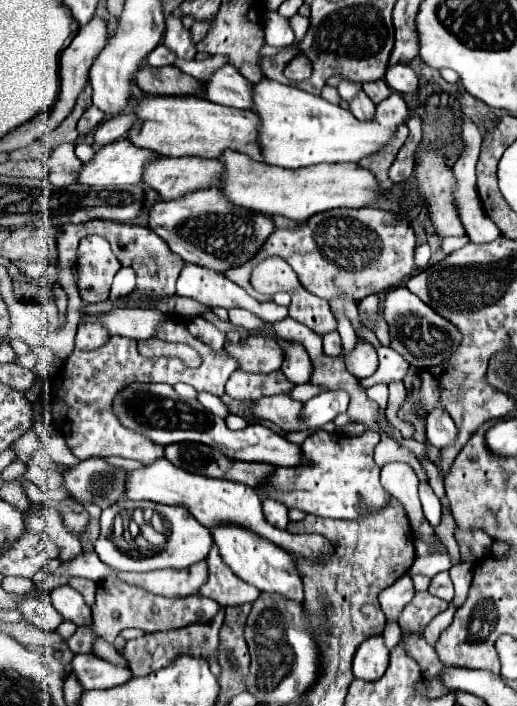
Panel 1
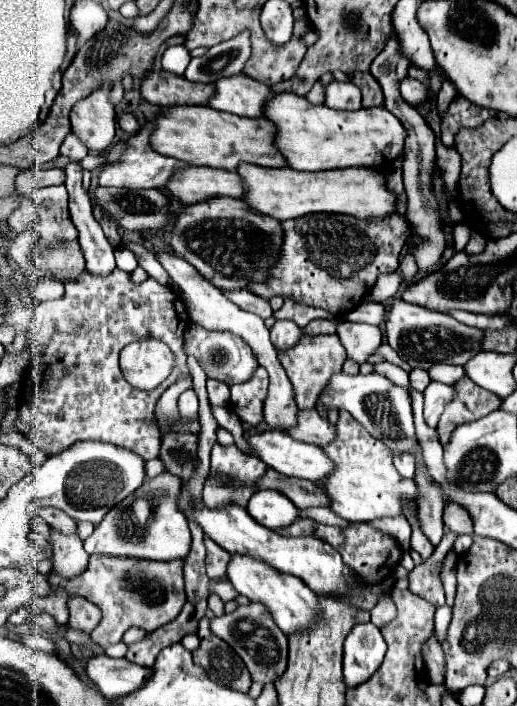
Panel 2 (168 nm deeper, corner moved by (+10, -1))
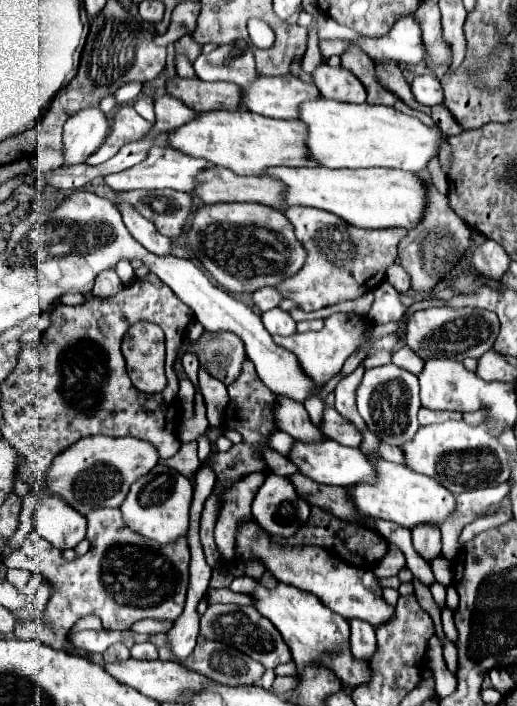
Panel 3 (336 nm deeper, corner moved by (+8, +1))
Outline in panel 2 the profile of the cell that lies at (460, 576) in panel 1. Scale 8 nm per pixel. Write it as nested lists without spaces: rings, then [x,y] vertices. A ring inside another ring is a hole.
[[[450,606],[436,608],[436,636],[438,636],[438,640],[442,640],[446,636],[450,618],[452,618],[452,608]]]

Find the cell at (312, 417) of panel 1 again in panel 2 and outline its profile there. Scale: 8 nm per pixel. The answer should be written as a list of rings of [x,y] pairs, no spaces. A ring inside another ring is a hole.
[[[338,370],[332,374],[330,382],[318,396],[318,402],[326,406],[326,410],[340,410],[346,408],[372,436],[382,440],[388,448],[396,448],[400,452],[416,454],[418,442],[414,436],[414,420],[412,420],[412,406],[406,388],[400,388],[386,380],[380,374],[346,374]]]

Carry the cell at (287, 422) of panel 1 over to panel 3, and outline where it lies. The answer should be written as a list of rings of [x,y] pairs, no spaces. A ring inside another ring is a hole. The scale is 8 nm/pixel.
[[[326,408],[324,410],[324,420],[322,420],[320,430],[326,438],[336,440],[344,446],[354,446],[356,448],[362,442],[362,432],[350,420],[340,416],[336,412],[336,408]]]

